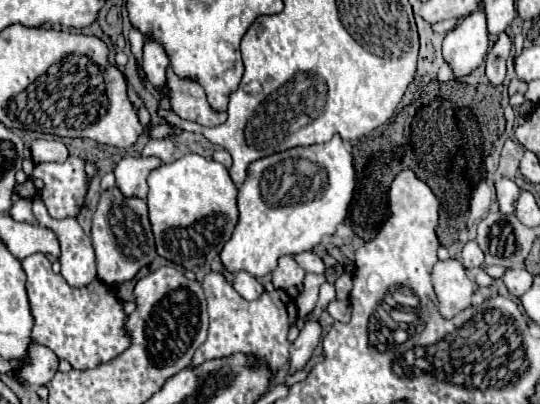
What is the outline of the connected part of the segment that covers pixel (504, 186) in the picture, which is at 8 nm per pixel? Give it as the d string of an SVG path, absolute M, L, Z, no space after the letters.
M498 178L496 180L496 194L498 194L500 212L512 214L514 212L514 202L518 200L518 194L520 194L520 188L510 178Z

